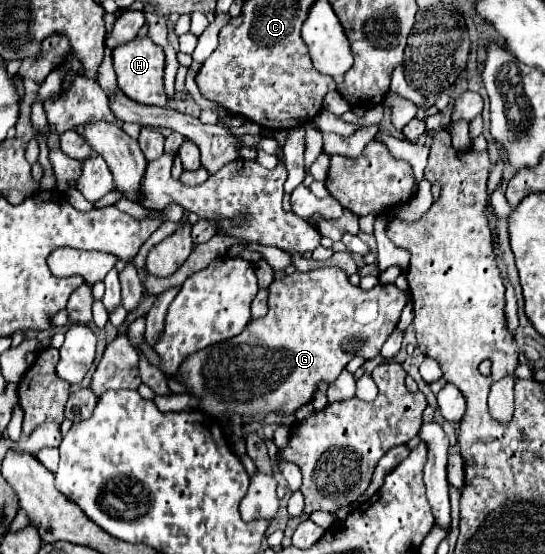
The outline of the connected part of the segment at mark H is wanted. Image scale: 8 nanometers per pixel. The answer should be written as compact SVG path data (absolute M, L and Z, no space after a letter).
M134 38L132 42L114 48L114 70L118 76L118 88L134 102L140 104L156 104L164 106L168 102L168 96L162 86L164 78L164 54L158 44L154 44L150 38Z

